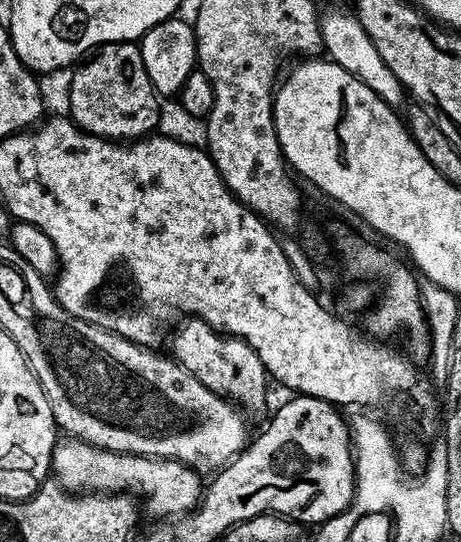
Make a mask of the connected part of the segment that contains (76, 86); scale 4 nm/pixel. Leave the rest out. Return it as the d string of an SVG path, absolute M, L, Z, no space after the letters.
M109 42L73 72L67 114L86 134L110 140L140 140L156 131L153 129L161 118L159 95L151 84L151 76L147 76L147 68L143 68L143 56L137 42Z

